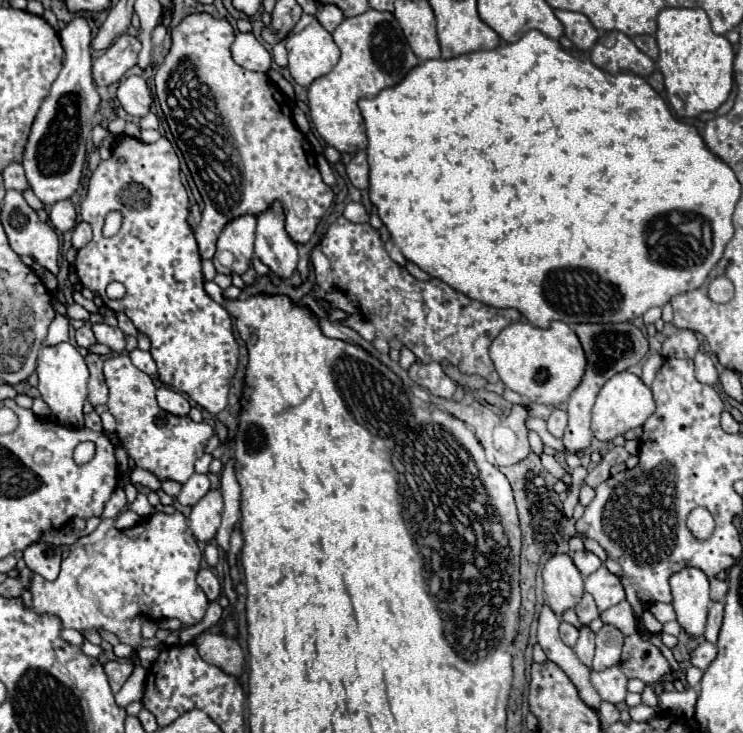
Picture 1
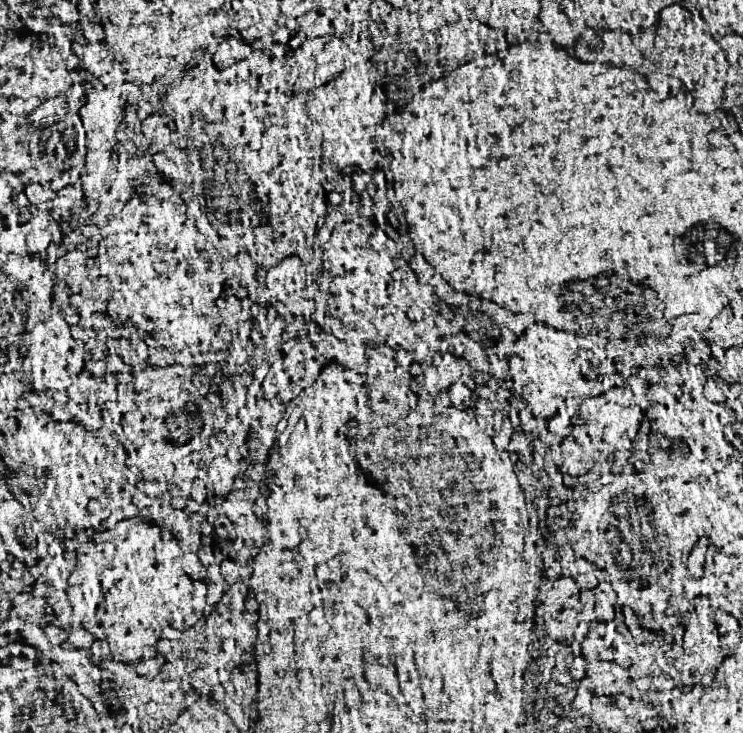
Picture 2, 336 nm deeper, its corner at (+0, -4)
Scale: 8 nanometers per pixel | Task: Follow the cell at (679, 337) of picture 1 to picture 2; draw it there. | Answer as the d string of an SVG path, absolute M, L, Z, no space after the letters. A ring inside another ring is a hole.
M693 342L687 346L685 356L687 356L689 364L707 364L707 360L711 358L709 344L707 342Z

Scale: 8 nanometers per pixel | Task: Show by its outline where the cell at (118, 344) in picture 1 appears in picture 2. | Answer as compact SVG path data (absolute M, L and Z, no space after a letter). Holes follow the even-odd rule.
M107 338L107 350L111 356L119 356L125 364L129 366L139 366L145 362L147 358L147 346L143 344L143 340L133 338Z

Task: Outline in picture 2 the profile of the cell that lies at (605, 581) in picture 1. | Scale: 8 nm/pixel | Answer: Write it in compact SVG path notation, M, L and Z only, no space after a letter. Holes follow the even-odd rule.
M601 582L595 590L595 618L597 622L609 622L615 614L615 592L607 582Z

